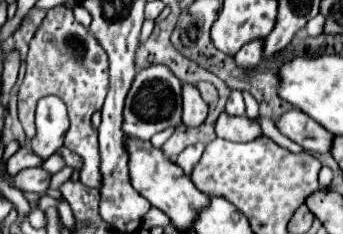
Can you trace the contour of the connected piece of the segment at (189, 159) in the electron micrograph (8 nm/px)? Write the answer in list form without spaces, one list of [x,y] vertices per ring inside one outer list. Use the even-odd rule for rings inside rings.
[[[198,143],[198,145],[194,145],[194,147],[188,147],[188,149],[184,149],[184,151],[178,155],[178,159],[174,159],[174,163],[178,163],[178,165],[184,169],[184,173],[190,175],[192,169],[194,169],[194,165],[196,165],[198,159],[202,157],[202,151],[204,151],[204,145],[202,145],[202,143]]]

